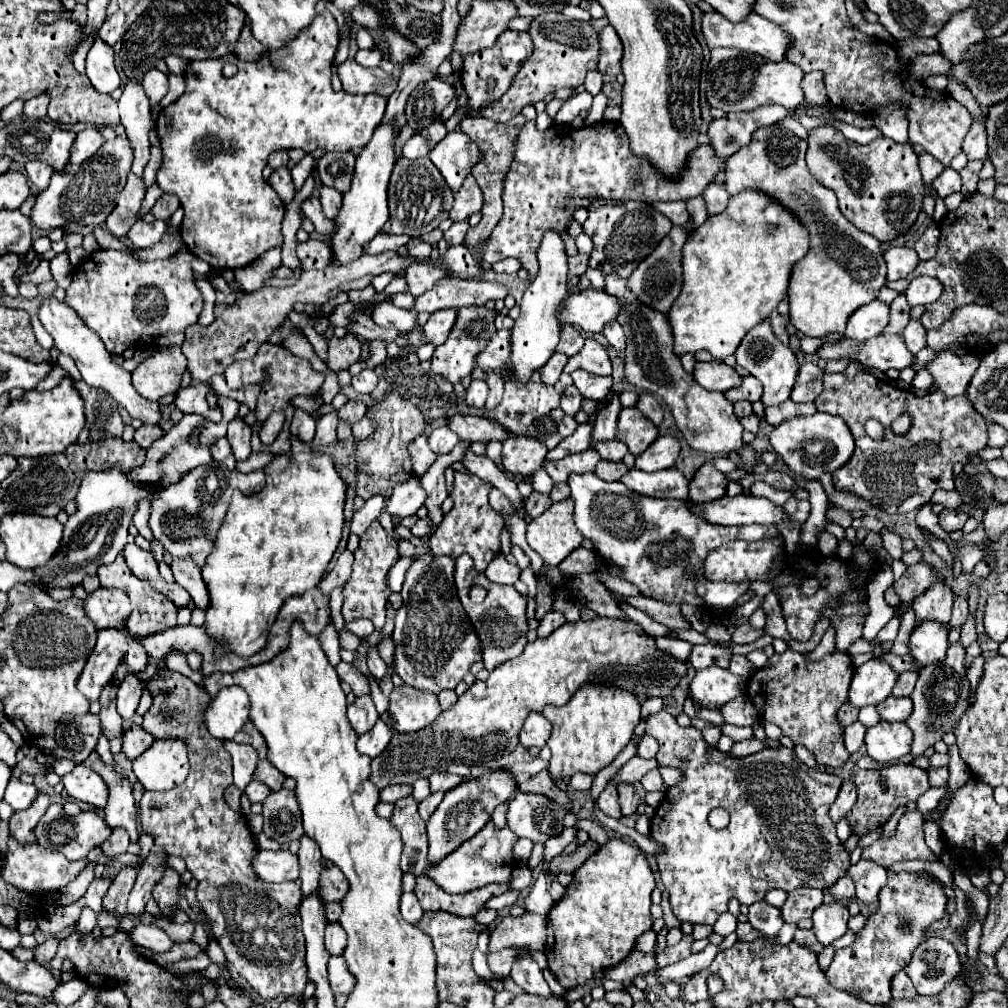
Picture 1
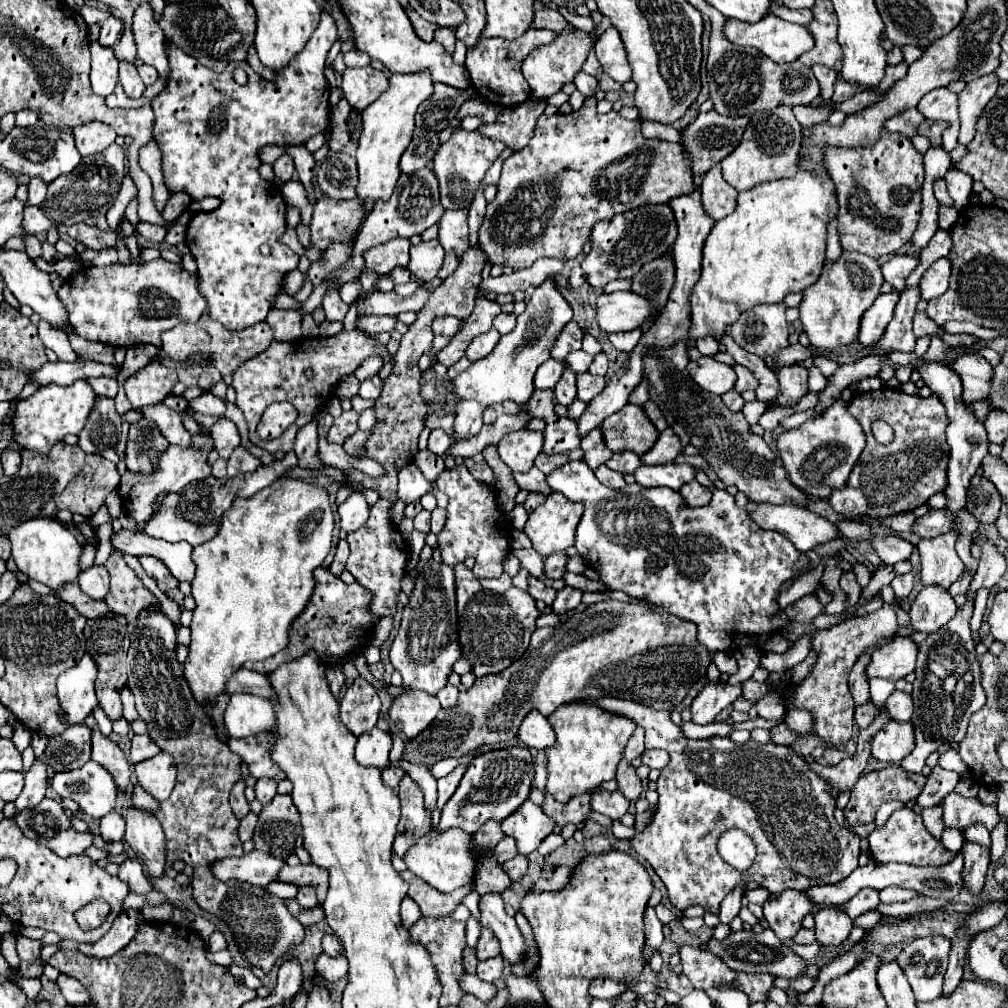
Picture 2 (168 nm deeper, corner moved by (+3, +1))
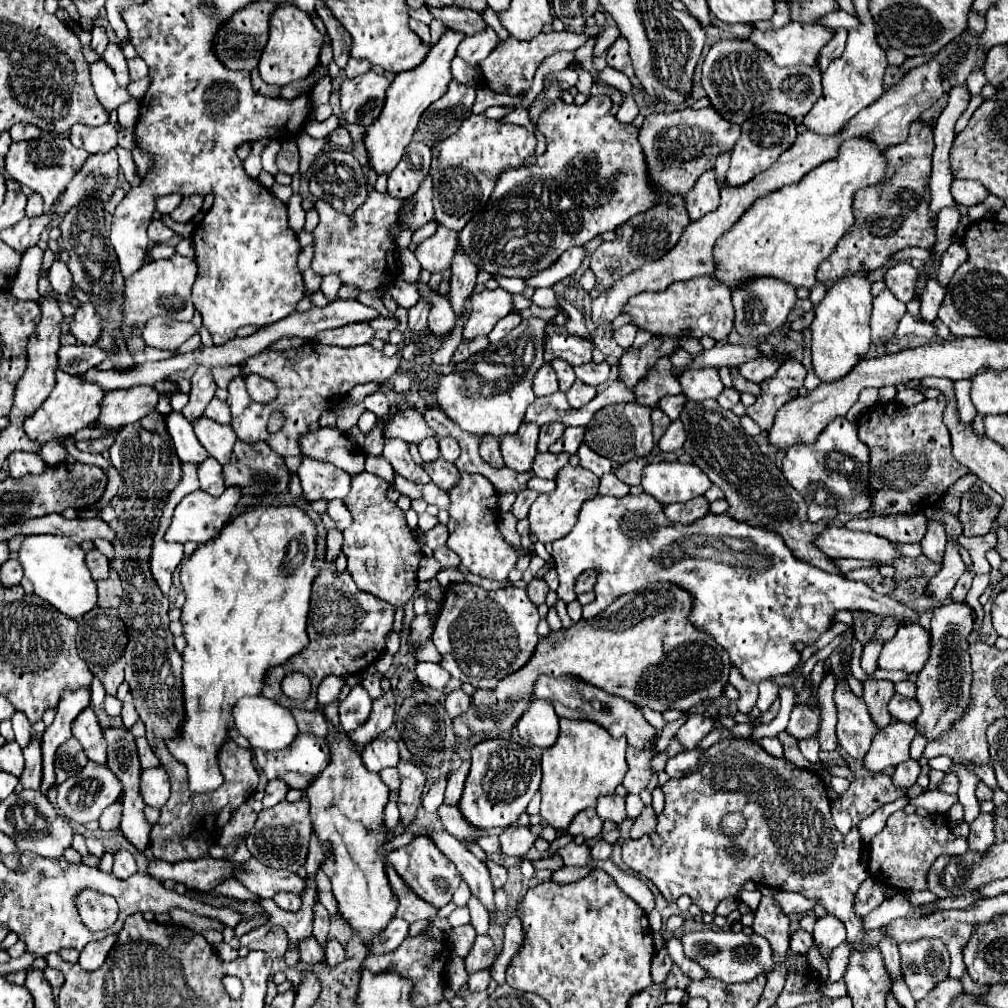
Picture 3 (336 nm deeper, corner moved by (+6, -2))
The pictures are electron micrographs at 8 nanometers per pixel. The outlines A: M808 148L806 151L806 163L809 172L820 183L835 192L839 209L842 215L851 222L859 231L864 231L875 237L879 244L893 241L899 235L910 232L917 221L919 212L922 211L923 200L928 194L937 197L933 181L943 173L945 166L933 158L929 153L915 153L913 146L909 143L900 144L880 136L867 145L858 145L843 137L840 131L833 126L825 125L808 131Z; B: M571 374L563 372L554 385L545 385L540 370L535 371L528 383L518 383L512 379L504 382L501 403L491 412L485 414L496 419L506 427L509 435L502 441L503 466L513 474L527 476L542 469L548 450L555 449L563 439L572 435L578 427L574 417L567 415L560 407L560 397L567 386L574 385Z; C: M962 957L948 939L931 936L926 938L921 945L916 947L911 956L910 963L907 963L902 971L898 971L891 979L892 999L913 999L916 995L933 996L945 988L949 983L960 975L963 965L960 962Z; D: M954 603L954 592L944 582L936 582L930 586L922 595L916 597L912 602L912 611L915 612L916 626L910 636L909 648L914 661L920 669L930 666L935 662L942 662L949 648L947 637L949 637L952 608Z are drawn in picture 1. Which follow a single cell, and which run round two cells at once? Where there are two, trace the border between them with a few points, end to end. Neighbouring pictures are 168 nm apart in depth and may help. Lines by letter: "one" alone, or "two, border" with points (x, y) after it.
A: two, border (918, 155), (917, 161), (920, 175), (926, 185)
B: two, border (509, 434), (525, 434), (537, 438), (548, 449)
C: two, border (904, 970), (911, 982), (918, 994)
D: two, border (948, 622), (923, 619), (916, 624)

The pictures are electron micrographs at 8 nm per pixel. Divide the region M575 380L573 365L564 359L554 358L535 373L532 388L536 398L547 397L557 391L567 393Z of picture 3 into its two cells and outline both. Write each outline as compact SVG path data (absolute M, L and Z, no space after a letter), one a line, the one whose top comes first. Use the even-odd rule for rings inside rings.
M554 358L548 362L550 368L553 368L553 372L558 379L559 389L562 393L567 393L573 386L573 382L576 380L573 365L570 365L568 361L561 358Z
M548 362L535 373L532 388L536 398L552 396L559 389L558 379Z

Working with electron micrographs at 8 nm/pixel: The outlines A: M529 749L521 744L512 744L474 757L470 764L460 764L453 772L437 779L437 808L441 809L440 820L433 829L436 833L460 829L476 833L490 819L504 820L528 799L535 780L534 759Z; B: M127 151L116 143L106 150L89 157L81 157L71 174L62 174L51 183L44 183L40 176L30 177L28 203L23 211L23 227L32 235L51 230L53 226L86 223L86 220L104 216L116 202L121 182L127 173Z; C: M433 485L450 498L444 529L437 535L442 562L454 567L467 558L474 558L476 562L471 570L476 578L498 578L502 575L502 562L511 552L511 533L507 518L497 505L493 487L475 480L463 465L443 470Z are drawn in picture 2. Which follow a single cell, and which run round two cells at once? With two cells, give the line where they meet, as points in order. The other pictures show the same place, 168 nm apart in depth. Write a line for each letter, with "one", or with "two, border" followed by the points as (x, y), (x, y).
A: two, border (467, 767), (461, 780), (441, 809)
B: two, border (47, 183), (46, 193), (42, 201), (27, 205)
C: one

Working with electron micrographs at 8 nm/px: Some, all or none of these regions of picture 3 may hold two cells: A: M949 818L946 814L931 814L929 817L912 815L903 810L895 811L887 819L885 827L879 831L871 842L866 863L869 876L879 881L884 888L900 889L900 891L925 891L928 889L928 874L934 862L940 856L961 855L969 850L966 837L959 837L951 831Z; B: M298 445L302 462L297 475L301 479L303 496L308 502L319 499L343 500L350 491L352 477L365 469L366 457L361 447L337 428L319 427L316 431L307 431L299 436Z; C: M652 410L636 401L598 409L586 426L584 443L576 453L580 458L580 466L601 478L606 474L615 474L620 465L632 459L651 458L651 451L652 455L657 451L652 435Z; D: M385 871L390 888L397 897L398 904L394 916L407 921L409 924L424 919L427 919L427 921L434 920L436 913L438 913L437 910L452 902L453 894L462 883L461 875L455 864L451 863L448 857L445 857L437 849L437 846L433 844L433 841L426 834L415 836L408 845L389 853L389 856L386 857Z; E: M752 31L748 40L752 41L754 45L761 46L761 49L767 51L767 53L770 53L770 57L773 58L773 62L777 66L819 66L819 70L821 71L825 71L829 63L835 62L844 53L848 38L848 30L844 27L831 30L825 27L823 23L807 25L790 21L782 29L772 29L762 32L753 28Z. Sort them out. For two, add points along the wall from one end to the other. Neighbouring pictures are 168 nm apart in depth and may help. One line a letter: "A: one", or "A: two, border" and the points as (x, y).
A: one
B: two, border (302, 456), (328, 461), (344, 470), (351, 477)
C: two, border (584, 444), (602, 456), (614, 460), (619, 465)
D: two, border (386, 862), (394, 868), (398, 876), (412, 892), (431, 904), (436, 910)
E: two, border (834, 30), (828, 43), (819, 52), (818, 65)

